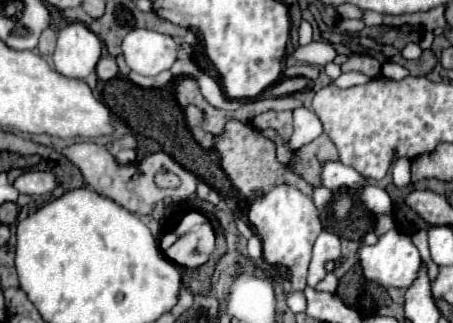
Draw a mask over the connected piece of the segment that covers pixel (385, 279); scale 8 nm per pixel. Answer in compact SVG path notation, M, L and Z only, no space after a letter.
M396 229L380 235L376 245L364 245L358 251L360 263L362 263L362 271L364 277L368 281L376 281L382 287L398 287L398 289L408 289L408 285L412 285L412 281L416 281L416 273L420 273L422 267L422 259L420 253L416 249L416 245L412 243L408 233L400 233Z

